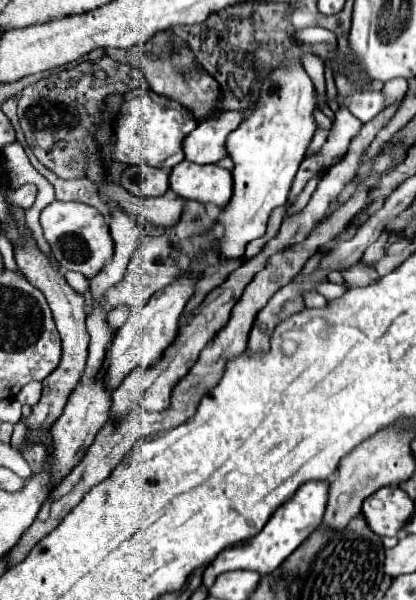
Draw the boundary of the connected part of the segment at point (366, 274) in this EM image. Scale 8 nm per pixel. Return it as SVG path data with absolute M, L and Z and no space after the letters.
M358 263L358 265L350 267L350 269L346 269L342 275L344 275L348 287L368 285L368 283L374 283L374 281L380 279L380 275L376 273L374 267L370 267L370 265L362 265L362 263Z

